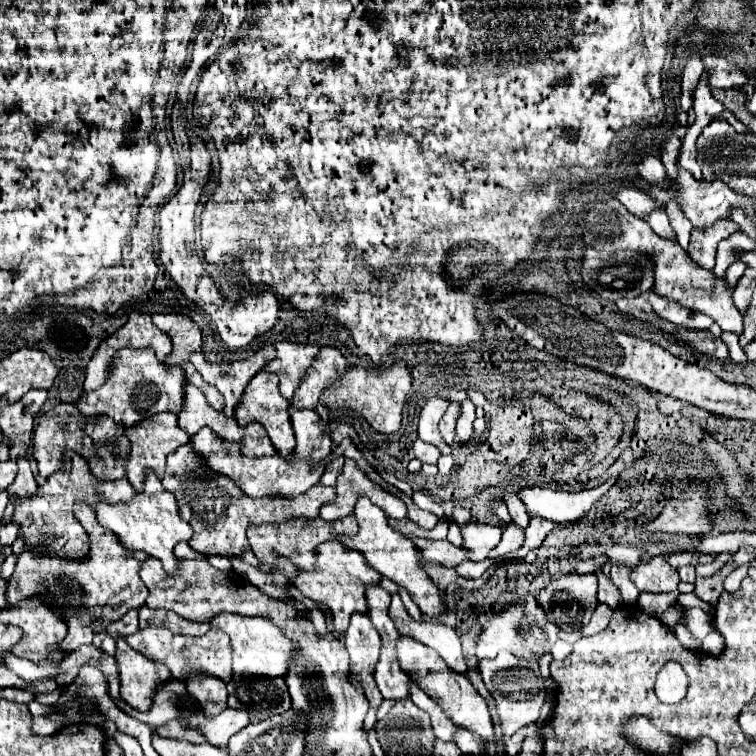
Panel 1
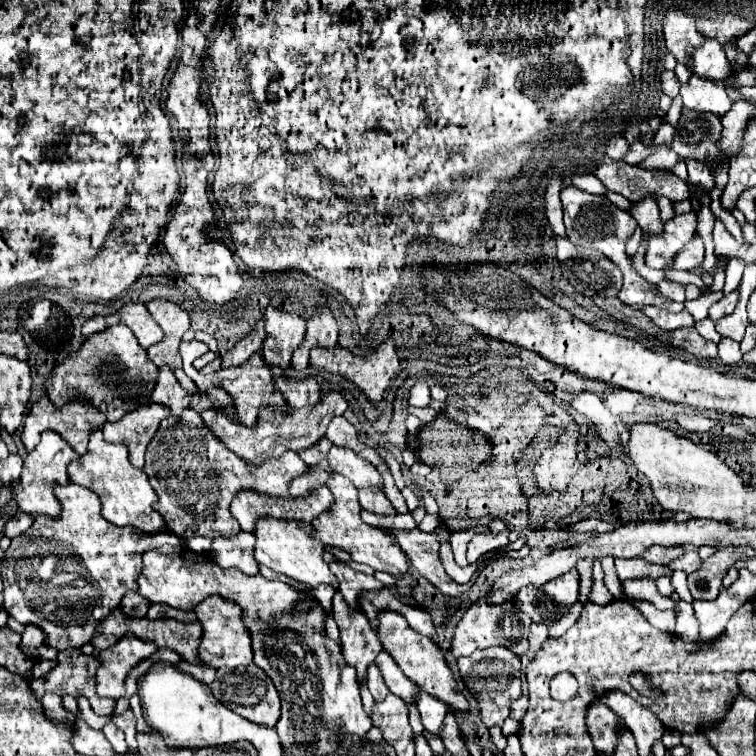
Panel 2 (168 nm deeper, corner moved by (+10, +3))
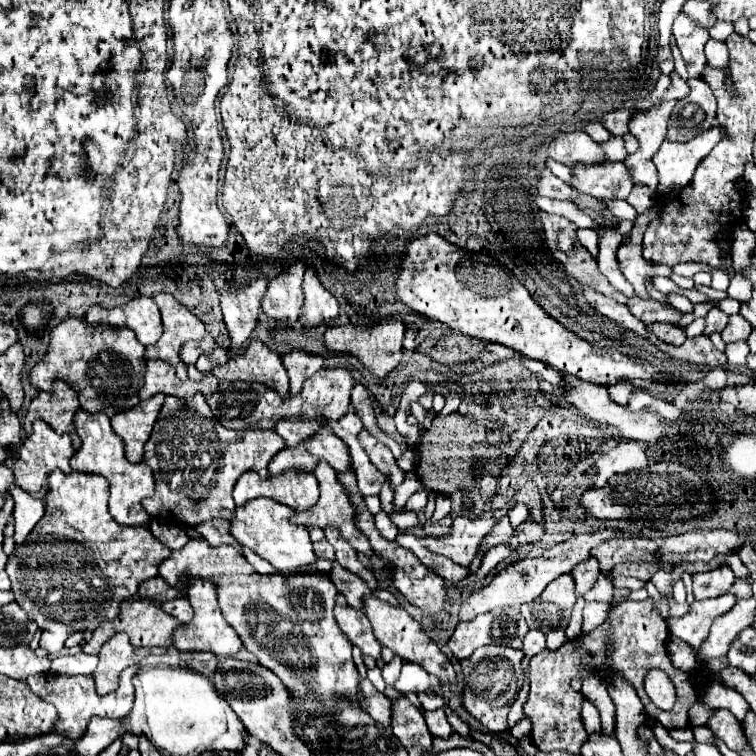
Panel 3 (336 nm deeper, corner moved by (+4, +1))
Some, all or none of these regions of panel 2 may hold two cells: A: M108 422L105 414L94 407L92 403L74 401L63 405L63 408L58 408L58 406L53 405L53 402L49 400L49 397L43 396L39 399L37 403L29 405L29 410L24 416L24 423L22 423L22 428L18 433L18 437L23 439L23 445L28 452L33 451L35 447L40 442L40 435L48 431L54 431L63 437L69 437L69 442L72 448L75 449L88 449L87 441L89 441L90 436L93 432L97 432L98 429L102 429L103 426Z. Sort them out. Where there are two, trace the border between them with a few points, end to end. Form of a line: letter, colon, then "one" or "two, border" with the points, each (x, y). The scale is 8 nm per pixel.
A: one

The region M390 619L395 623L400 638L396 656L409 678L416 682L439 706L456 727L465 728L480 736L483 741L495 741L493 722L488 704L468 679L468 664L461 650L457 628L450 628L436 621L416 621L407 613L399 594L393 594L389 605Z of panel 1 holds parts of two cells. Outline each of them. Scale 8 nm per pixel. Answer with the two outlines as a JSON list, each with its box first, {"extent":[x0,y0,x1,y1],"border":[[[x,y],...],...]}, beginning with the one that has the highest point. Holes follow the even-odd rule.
[{"extent":[389,594,468,675],"border":[[[393,594],[389,605],[390,619],[395,623],[400,637],[418,640],[432,651],[436,651],[440,659],[458,674],[468,675],[468,664],[461,650],[461,640],[457,628],[450,628],[436,621],[416,621],[407,613],[399,594]]]},{"extent":[396,636,495,741],"border":[[[402,636],[397,640],[396,656],[409,678],[416,682],[421,690],[425,691],[439,706],[445,715],[454,722],[456,727],[465,728],[480,736],[483,741],[495,741],[493,722],[488,704],[479,695],[468,675],[458,674],[444,663],[436,651],[419,643],[418,640]]]}]

